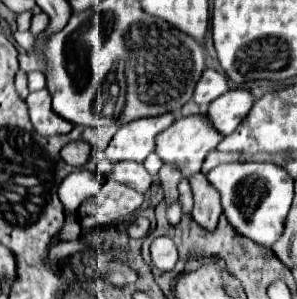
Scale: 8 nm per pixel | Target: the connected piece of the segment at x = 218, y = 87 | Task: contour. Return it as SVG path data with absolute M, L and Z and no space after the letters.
M206 68L200 82L196 84L194 102L204 110L212 100L222 96L226 90L228 90L228 80L220 72L216 72L212 68Z

